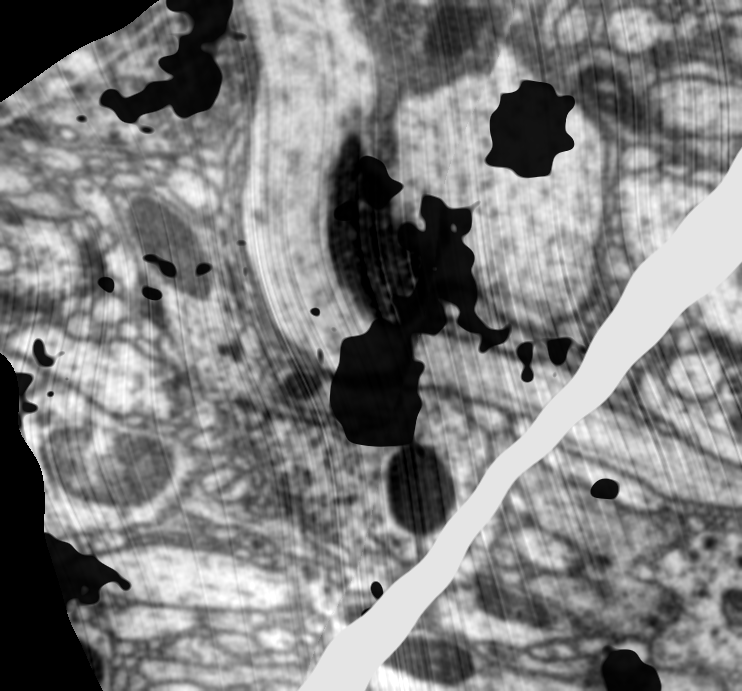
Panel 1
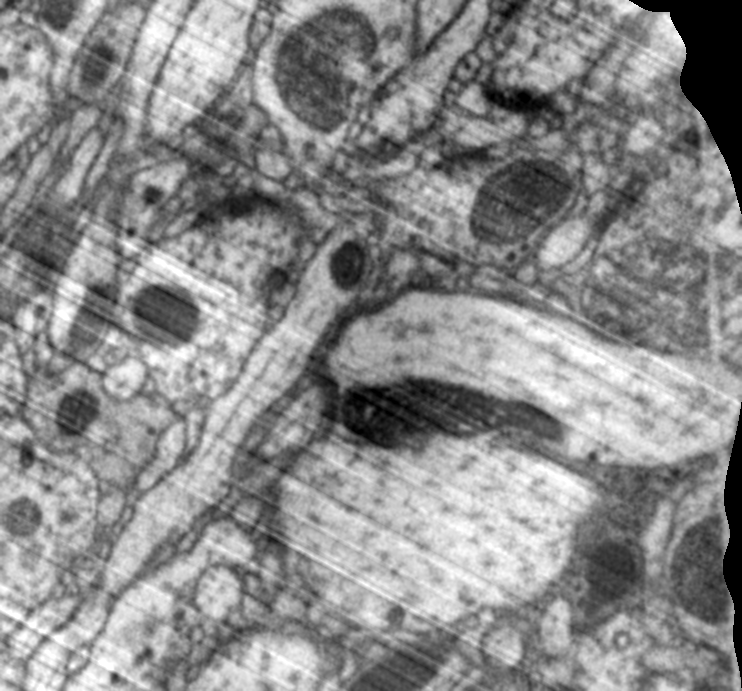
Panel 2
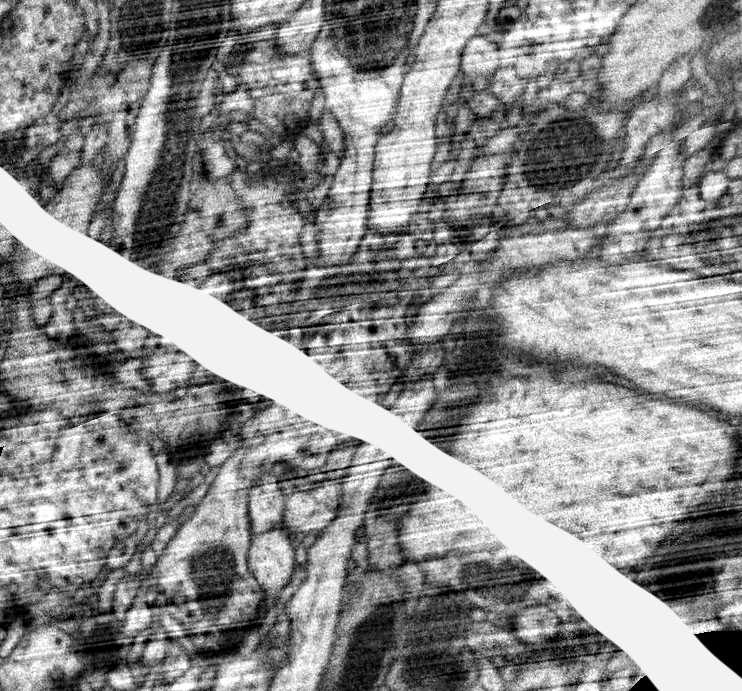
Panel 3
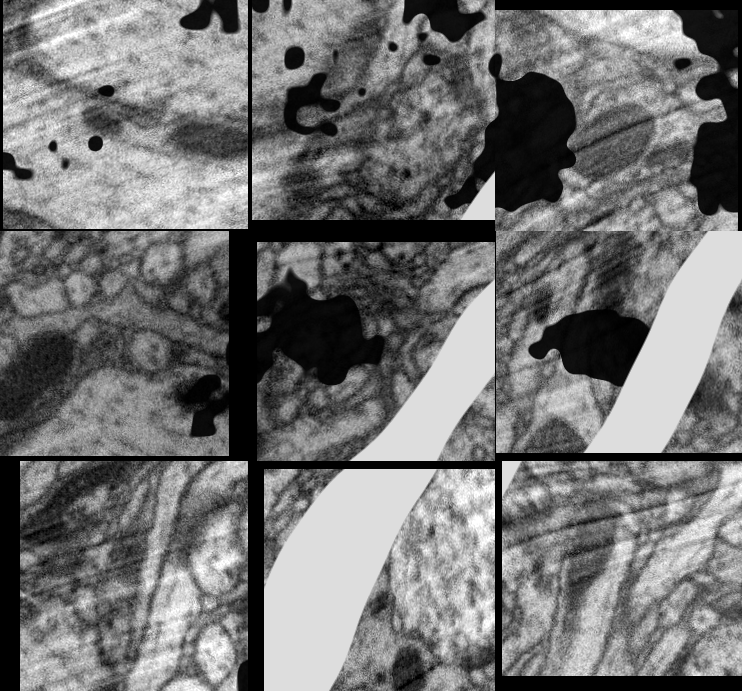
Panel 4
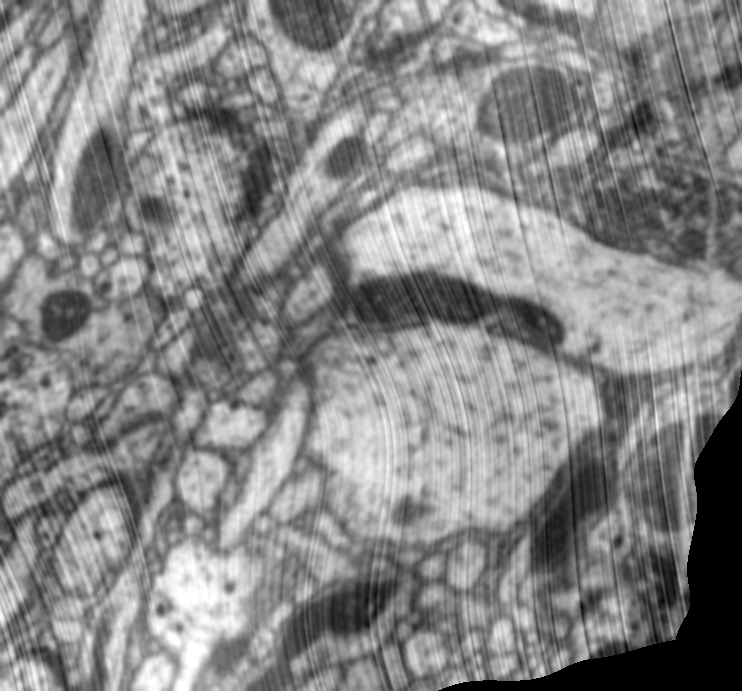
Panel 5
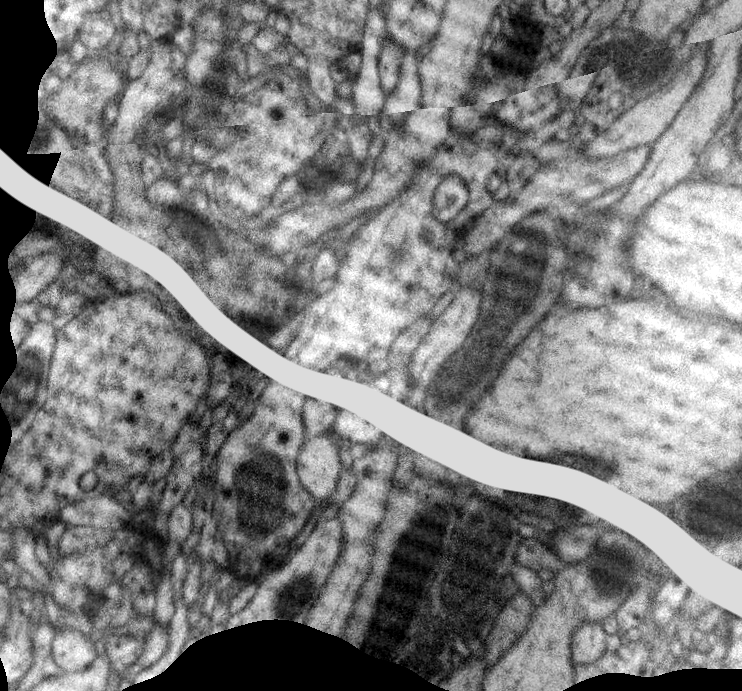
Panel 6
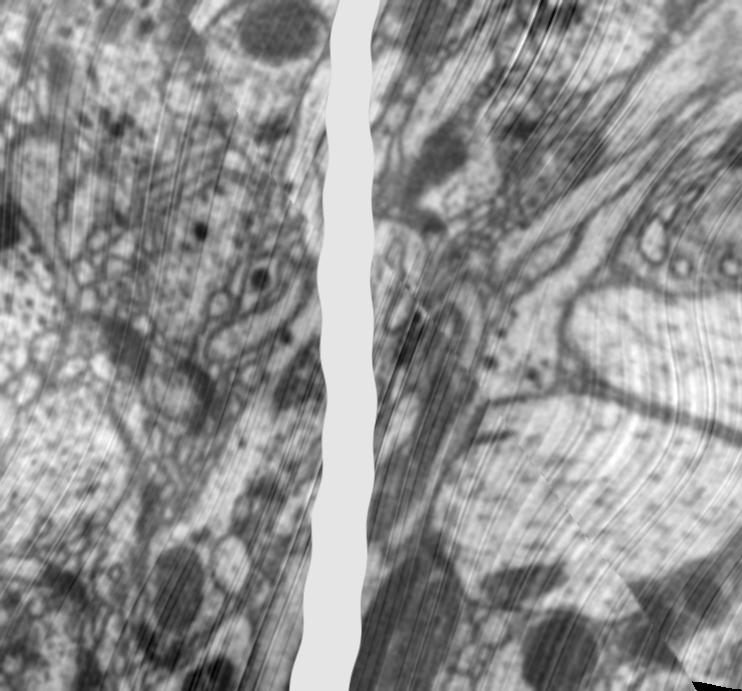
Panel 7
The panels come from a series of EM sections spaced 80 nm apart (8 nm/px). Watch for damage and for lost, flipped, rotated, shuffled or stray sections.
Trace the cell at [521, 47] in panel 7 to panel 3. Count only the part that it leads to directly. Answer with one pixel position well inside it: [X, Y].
[479, 59]

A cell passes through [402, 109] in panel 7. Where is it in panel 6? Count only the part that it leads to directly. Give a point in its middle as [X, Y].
[388, 68]

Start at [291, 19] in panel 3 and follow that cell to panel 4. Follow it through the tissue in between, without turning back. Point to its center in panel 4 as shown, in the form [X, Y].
[538, 596]

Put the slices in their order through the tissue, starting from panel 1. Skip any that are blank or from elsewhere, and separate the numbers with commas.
1, 2, 5, 4, 3, 6, 7

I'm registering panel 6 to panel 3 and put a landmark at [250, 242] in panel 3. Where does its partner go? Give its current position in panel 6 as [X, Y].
[325, 156]

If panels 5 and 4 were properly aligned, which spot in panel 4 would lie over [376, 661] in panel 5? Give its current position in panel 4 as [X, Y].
[215, 269]

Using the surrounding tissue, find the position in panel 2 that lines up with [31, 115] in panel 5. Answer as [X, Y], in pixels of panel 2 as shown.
[39, 238]

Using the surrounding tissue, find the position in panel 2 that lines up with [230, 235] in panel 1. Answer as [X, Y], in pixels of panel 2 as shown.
[508, 283]

